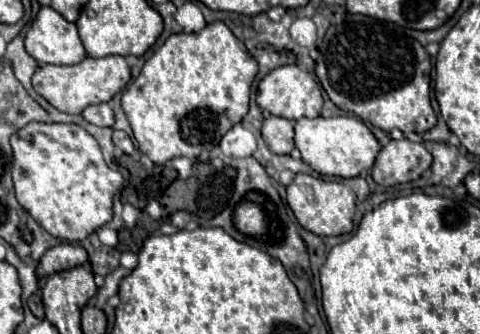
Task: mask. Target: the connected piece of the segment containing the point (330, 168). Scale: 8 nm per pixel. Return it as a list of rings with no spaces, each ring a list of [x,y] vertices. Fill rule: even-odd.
[[[355,116],[337,118],[301,118],[295,122],[295,146],[299,148],[303,162],[323,176],[355,178],[363,170],[371,170],[381,150],[373,132]]]

